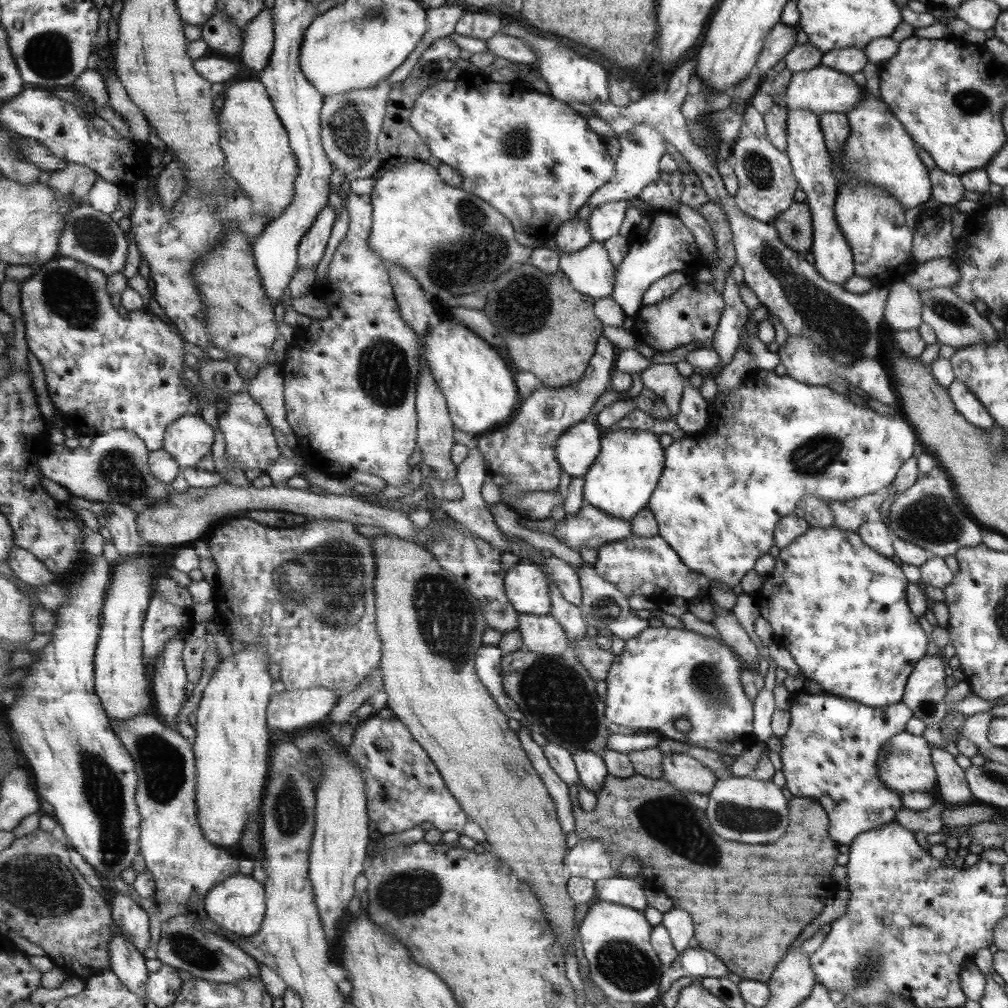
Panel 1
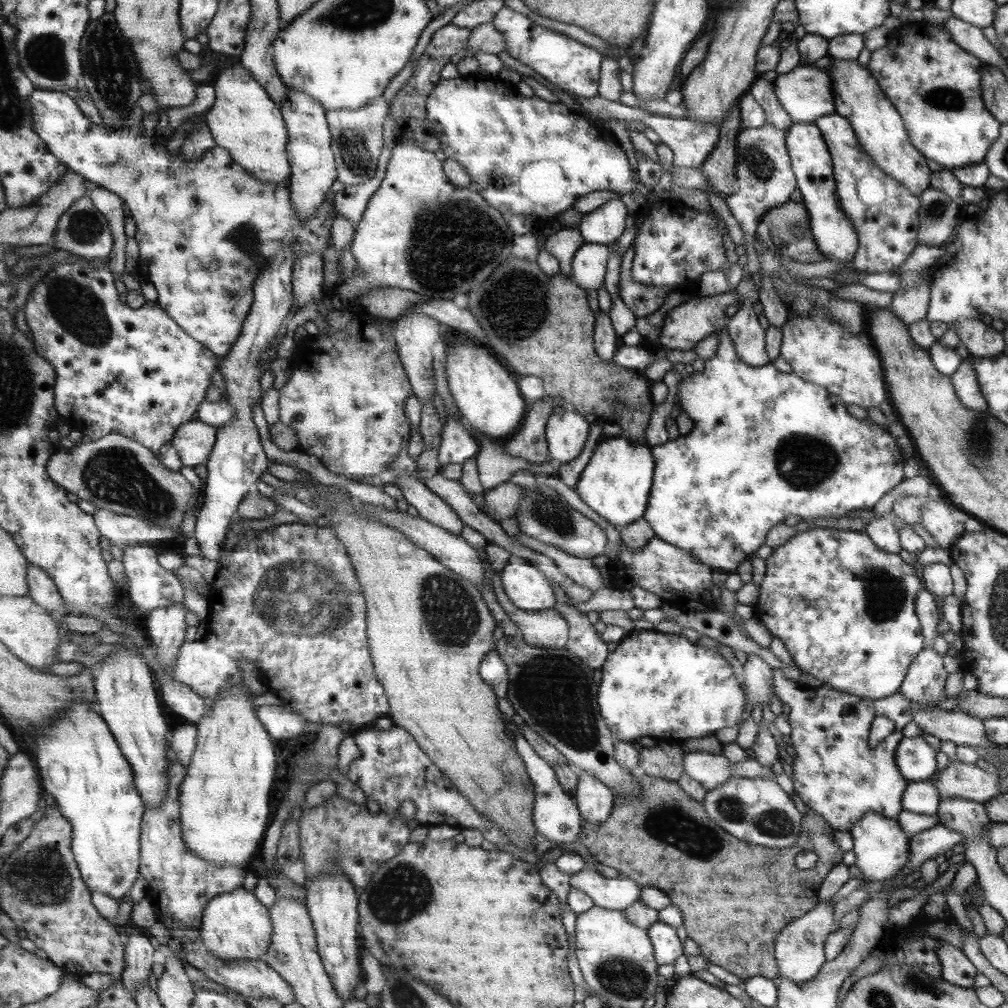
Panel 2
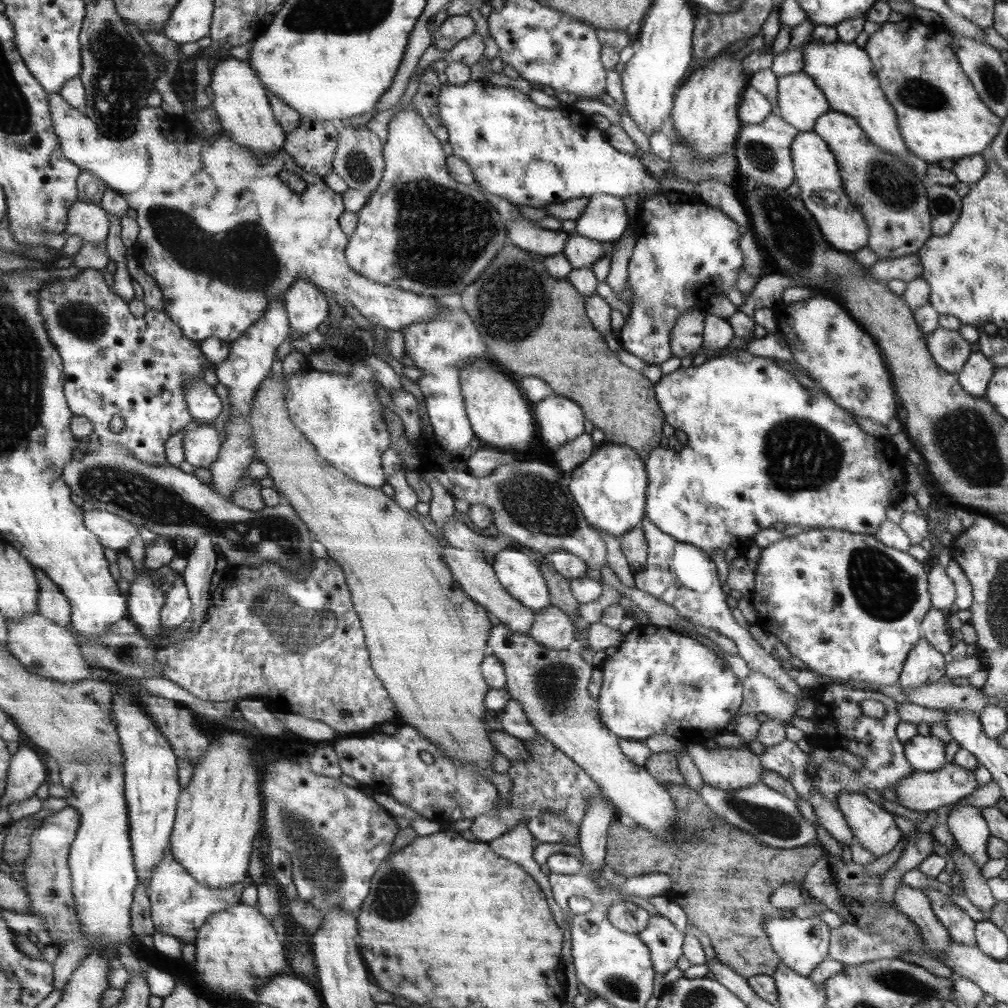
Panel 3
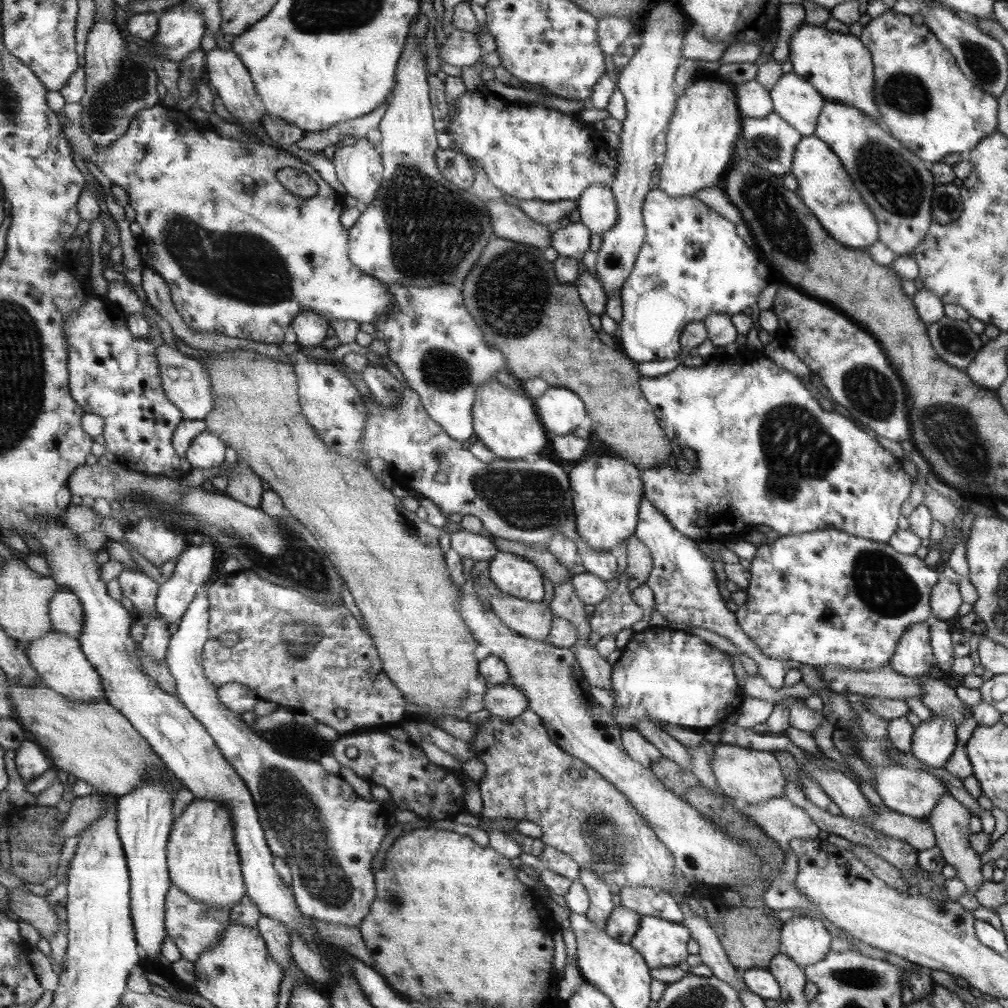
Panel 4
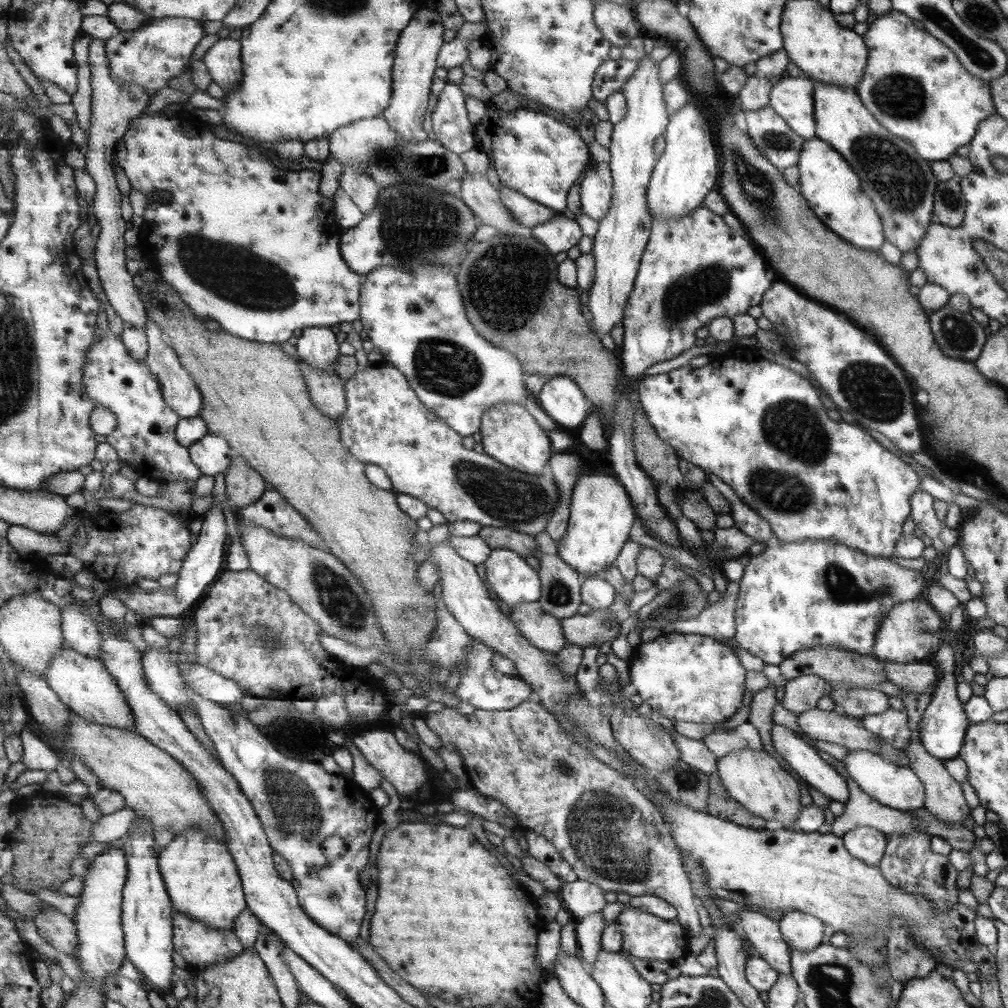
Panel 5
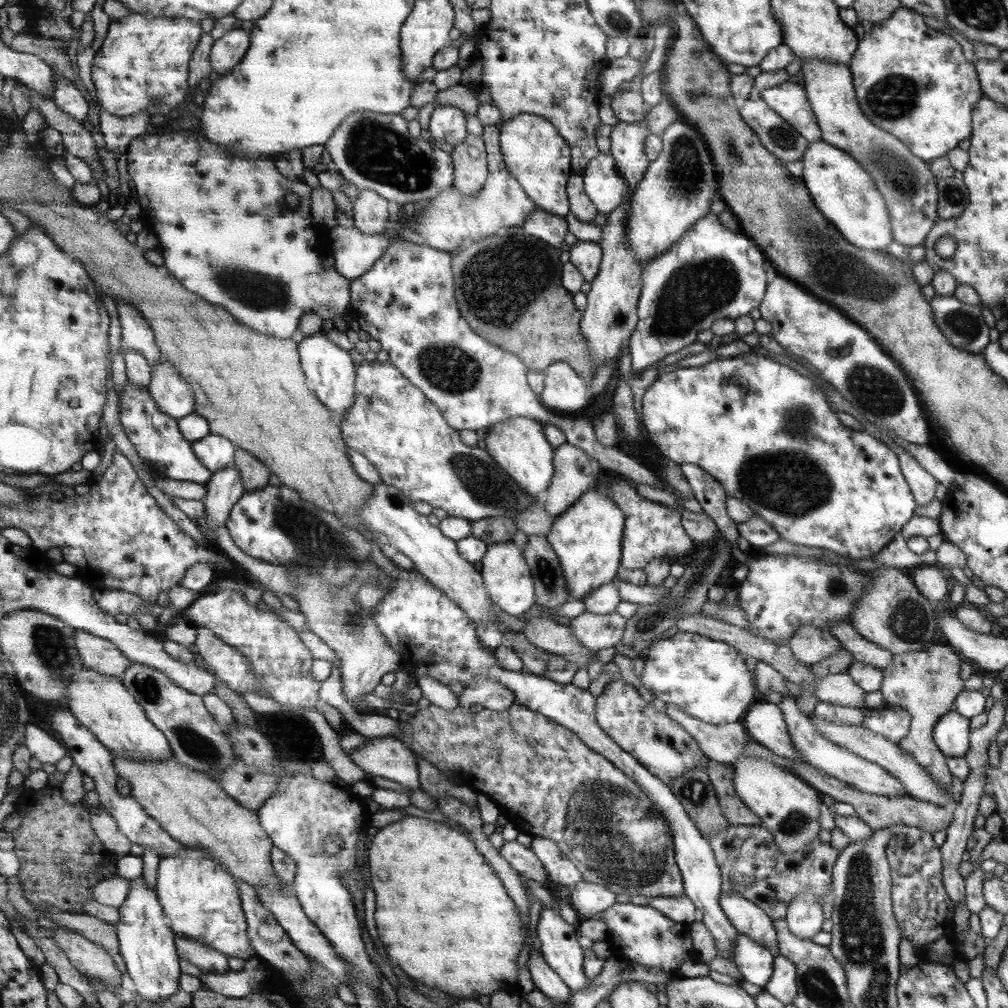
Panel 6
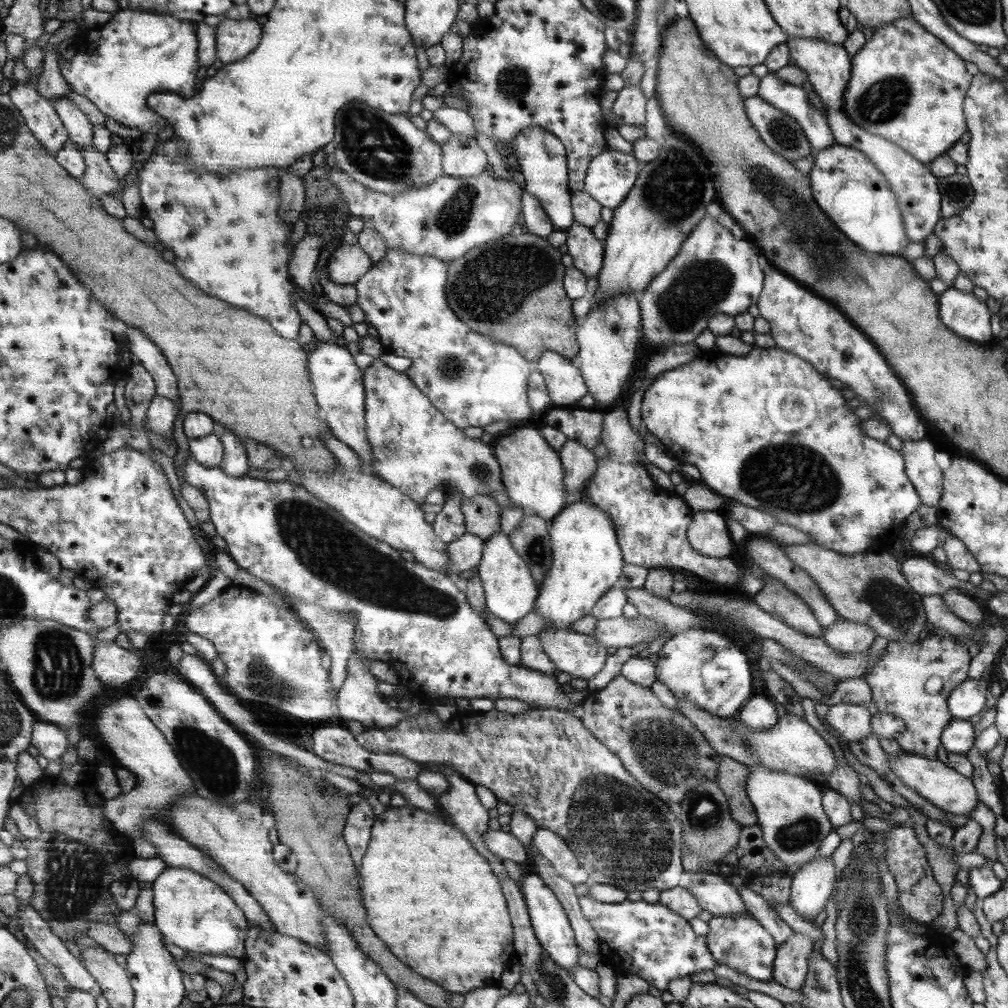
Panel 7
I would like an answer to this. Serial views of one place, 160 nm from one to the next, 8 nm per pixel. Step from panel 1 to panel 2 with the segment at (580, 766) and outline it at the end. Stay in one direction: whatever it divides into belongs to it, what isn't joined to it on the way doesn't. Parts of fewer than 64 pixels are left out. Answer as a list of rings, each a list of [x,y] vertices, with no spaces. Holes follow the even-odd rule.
[[[574,769],[578,774],[578,786],[574,792],[576,808],[585,823],[599,825],[606,821],[611,813],[615,796],[592,774]]]

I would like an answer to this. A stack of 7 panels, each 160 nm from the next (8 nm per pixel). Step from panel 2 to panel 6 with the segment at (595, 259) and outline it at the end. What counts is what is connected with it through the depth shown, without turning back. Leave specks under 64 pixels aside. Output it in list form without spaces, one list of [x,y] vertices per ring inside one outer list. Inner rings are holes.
[[[536,207],[526,216],[521,228],[527,235],[542,240],[553,248],[560,248],[567,232],[567,223],[564,217],[552,215]]]

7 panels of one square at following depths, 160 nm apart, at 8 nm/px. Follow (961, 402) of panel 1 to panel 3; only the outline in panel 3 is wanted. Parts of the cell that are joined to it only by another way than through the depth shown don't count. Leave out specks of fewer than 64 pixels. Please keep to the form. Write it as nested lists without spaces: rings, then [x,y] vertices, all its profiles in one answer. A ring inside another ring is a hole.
[[[979,351],[972,353],[963,365],[961,373],[957,374],[958,383],[974,398],[984,397],[988,380],[993,373],[991,365]]]

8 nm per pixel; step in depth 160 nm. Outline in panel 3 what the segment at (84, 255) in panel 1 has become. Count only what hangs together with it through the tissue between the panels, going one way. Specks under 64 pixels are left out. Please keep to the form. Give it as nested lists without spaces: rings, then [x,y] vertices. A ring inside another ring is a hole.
[[[79,200],[71,207],[66,234],[77,234],[83,238],[82,244],[99,244],[110,235],[110,224],[110,216],[101,204]]]

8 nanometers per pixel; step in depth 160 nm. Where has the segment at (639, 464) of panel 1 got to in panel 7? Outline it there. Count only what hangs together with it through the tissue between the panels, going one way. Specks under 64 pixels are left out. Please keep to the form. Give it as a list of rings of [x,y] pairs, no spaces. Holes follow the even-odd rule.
[[[578,498],[567,505],[558,515],[549,521],[551,566],[538,584],[538,596],[535,600],[535,613],[545,621],[545,628],[570,628],[573,622],[591,613],[593,605],[614,586],[621,576],[622,551],[610,517],[588,500]]]

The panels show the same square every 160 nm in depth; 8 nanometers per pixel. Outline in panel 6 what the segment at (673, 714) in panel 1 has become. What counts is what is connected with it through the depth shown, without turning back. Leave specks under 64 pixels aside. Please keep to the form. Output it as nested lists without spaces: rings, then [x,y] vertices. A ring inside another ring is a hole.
[[[687,632],[651,644],[639,680],[647,697],[674,704],[685,714],[715,725],[738,722],[755,692],[751,674],[736,648]]]

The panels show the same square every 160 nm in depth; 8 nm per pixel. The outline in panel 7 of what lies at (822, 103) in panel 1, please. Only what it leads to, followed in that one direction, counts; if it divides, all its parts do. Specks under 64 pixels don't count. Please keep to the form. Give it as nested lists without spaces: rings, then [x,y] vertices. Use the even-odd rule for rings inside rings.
[[[768,72],[760,78],[756,95],[798,121],[815,150],[823,150],[835,142],[826,118],[809,104],[807,93],[801,87],[780,79],[774,72]]]

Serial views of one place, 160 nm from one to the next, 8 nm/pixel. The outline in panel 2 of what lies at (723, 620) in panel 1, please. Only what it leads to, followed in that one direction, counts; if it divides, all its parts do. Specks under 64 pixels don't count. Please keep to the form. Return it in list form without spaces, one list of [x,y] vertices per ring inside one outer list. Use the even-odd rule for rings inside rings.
[[[749,653],[742,666],[742,679],[746,688],[747,702],[751,706],[765,706],[774,695],[771,691],[772,668],[757,655]]]

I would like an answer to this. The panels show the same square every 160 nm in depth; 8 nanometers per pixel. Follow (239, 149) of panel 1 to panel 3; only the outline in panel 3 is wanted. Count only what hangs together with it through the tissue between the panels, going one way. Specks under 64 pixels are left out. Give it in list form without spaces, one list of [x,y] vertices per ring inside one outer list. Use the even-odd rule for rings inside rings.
[[[232,57],[220,62],[212,69],[209,85],[214,91],[211,106],[218,110],[224,135],[237,144],[251,149],[254,155],[274,155],[285,148],[287,133],[272,111],[268,90],[249,60],[244,61]]]

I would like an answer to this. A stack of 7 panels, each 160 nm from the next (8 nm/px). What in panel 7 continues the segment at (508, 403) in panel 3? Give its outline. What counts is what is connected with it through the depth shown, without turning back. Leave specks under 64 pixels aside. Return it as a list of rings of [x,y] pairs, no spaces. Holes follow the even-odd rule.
[[[514,427],[503,435],[494,438],[491,442],[494,455],[497,457],[498,465],[501,466],[502,488],[507,492],[507,498],[516,505],[517,509],[522,509],[524,513],[537,515],[549,522],[558,515],[565,504],[565,488],[563,480],[565,474],[562,470],[562,464],[559,455],[553,452],[553,449],[547,443],[547,440],[539,434],[535,428]]]

